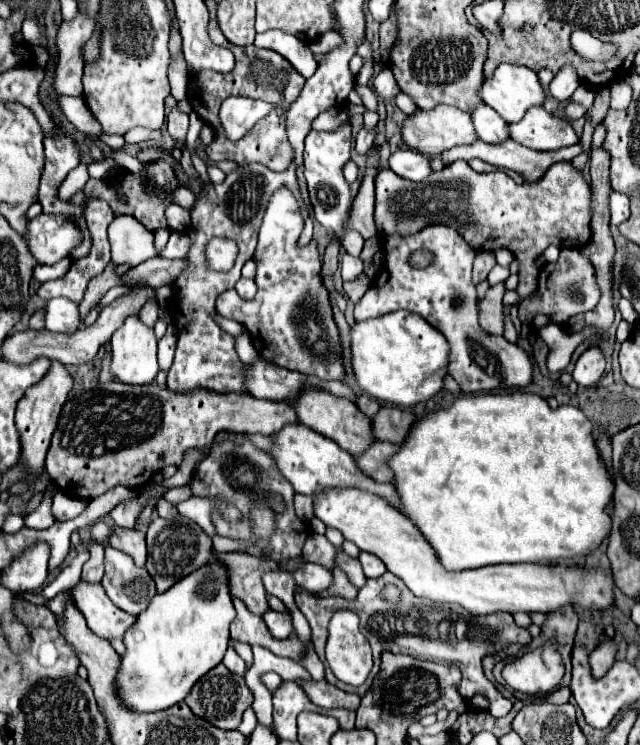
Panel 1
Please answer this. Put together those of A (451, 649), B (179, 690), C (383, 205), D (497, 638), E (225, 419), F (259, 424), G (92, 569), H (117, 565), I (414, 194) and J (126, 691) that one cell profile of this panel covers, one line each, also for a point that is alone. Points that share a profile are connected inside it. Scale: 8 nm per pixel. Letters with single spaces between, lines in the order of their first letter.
A D
B J
C I
E F
G
H

